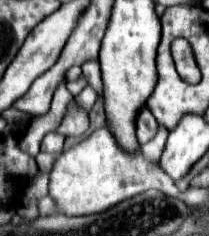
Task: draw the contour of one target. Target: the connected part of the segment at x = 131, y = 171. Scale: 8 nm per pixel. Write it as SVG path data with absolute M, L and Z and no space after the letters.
M102 127L54 161L48 195L56 201L56 205L60 205L60 215L80 217L102 213L104 209L110 209L112 205L118 205L120 201L140 195L148 189L158 189L164 195L178 199L186 197L158 165L148 163L142 153L124 153L116 145L114 135L106 127Z

